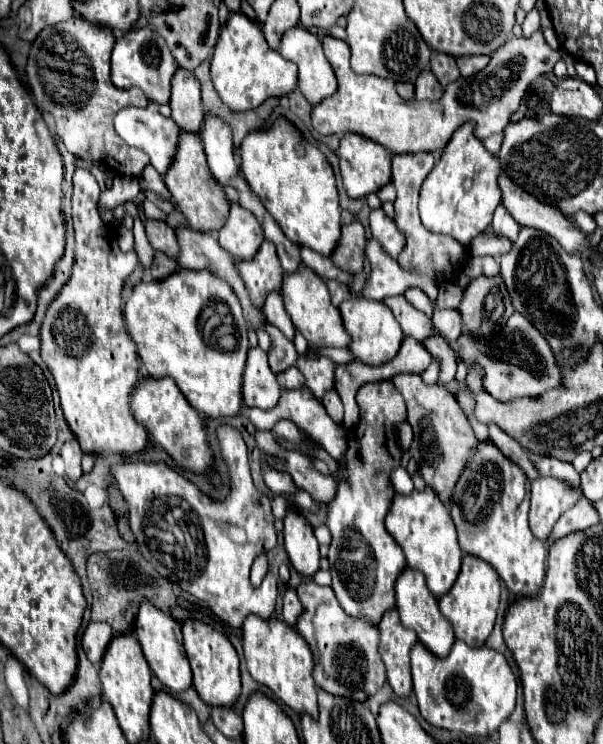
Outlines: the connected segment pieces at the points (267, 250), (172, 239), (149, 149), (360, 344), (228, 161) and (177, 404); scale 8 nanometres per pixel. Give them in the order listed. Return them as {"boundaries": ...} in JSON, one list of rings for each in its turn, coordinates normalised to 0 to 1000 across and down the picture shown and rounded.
{"boundaries":[[[[439,324],[433,329],[433,335],[420,351],[393,353],[393,362],[410,383],[420,410],[436,413],[439,399],[449,391],[466,391],[473,364],[463,353],[463,345],[456,340],[456,329],[449,324]]],[[[244,294],[240,297],[240,310],[244,310],[244,319],[247,319],[257,337],[270,337],[277,345],[294,351],[294,345],[297,345],[294,319],[290,319],[290,310],[277,300]]],[[[247,138],[247,144],[240,147],[227,147],[227,144],[207,144],[201,147],[194,155],[191,155],[191,176],[204,184],[207,192],[227,198],[227,200],[237,200],[247,214],[250,214],[250,222],[270,235],[280,222],[287,219],[290,214],[290,203],[294,203],[294,192],[297,192],[297,181],[300,181],[300,173],[287,165],[284,157],[270,157],[264,152],[264,141],[260,138]]],[[[582,399],[562,410],[562,418],[566,418],[575,448],[582,450],[579,472],[585,474],[589,483],[595,483],[609,491],[635,491],[635,488],[645,488],[662,474],[662,466],[668,458],[668,445],[665,445],[662,434],[655,431],[655,426],[648,423],[648,418],[642,418],[642,413],[635,413],[632,405]]],[[[340,152],[333,187],[340,192],[340,208],[353,238],[367,243],[370,251],[376,251],[376,243],[386,243],[390,235],[396,235],[393,219],[386,214],[386,190],[380,168],[367,157]]],[[[270,507],[267,512],[244,509],[231,515],[217,534],[217,550],[221,550],[224,563],[244,574],[247,587],[257,595],[264,595],[297,628],[320,636],[357,633],[353,609],[350,609],[343,579],[340,579],[340,563],[313,544],[313,539],[294,523],[287,509]]]]}

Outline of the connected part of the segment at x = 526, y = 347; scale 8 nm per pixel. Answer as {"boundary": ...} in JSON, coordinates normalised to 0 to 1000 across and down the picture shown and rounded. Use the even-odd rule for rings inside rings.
{"boundary":[[[857,418],[847,434],[841,434],[837,442],[814,448],[814,453],[801,456],[788,448],[765,448],[751,461],[745,458],[745,464],[765,488],[771,488],[774,493],[791,488],[801,496],[801,520],[828,539],[851,539],[857,534],[891,534],[904,526],[930,520],[934,504],[920,491],[920,480],[910,461],[891,445],[891,440]]]}

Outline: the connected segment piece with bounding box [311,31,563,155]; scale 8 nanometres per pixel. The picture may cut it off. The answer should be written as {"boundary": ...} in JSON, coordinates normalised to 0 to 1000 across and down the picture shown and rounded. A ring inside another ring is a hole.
{"boundary":[[[891,42],[884,44],[881,50],[847,50],[834,63],[828,63],[828,69],[818,71],[811,87],[791,98],[791,101],[781,101],[781,103],[765,103],[758,106],[755,112],[745,112],[741,120],[735,122],[735,130],[728,136],[692,136],[692,133],[682,133],[682,136],[672,136],[665,130],[658,130],[658,122],[655,122],[655,112],[648,112],[648,106],[629,106],[625,101],[589,101],[582,95],[582,87],[579,87],[579,77],[582,77],[582,69],[575,63],[572,55],[566,52],[556,52],[549,47],[542,47],[536,52],[536,66],[539,66],[539,77],[542,82],[549,85],[556,101],[559,101],[559,109],[562,109],[562,120],[556,128],[542,130],[539,136],[532,136],[529,141],[519,144],[516,149],[516,168],[526,179],[532,181],[572,181],[572,179],[595,179],[629,195],[635,195],[645,206],[658,208],[658,206],[725,206],[725,203],[735,203],[741,190],[748,187],[751,176],[758,171],[765,171],[768,165],[784,165],[788,168],[788,184],[791,187],[804,187],[818,179],[831,179],[841,168],[844,168],[844,157],[847,152],[857,149],[874,117],[881,109],[887,109],[891,103],[904,101],[904,98],[914,98],[917,95],[917,87],[934,79],[930,77],[930,69],[927,66],[914,66],[900,47]]]}

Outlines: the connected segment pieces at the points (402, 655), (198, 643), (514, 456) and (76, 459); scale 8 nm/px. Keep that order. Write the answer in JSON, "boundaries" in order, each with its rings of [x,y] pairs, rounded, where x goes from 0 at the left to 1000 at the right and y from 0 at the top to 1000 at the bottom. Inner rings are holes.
{"boundaries":[[[[648,819],[635,827],[629,837],[632,867],[629,878],[642,897],[642,915],[655,934],[675,937],[682,923],[682,894],[678,894],[678,875],[692,864],[688,848],[665,840],[658,819]]],[[[313,832],[303,837],[303,870],[317,888],[320,923],[327,926],[330,937],[350,950],[386,950],[386,945],[400,934],[400,905],[396,883],[383,862],[343,837]]],[[[811,571],[811,582],[818,595],[828,601],[828,606],[834,606],[834,612],[841,612],[841,617],[847,617],[854,625],[861,625],[867,630],[867,636],[874,638],[877,647],[887,647],[894,641],[894,633],[887,630],[887,625],[877,617],[877,609],[867,606],[867,601],[861,601],[861,595],[854,595],[854,590],[841,587],[837,579],[831,579],[824,571]]],[[[124,590],[111,593],[101,603],[101,614],[108,620],[108,636],[118,647],[128,647],[134,641],[134,612],[138,606]]]]}

